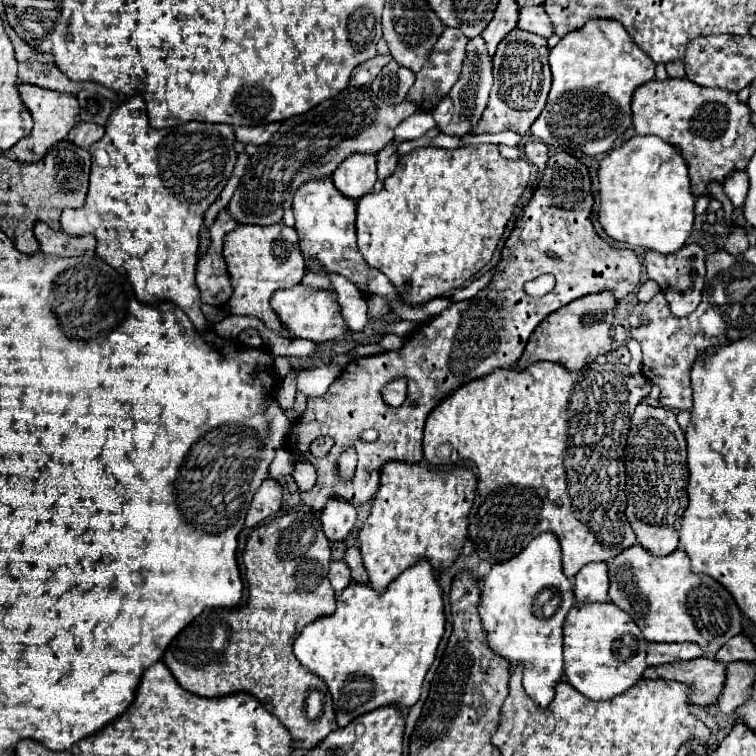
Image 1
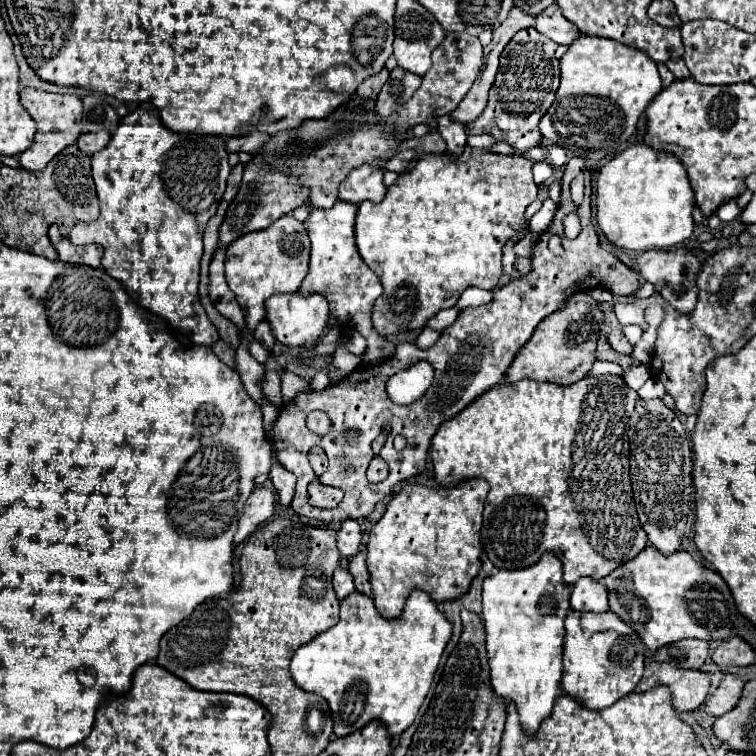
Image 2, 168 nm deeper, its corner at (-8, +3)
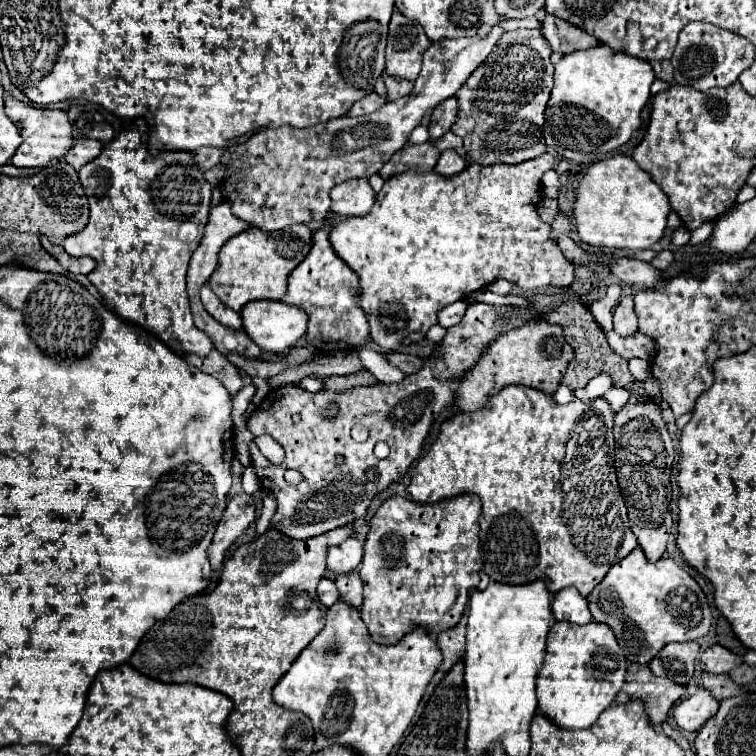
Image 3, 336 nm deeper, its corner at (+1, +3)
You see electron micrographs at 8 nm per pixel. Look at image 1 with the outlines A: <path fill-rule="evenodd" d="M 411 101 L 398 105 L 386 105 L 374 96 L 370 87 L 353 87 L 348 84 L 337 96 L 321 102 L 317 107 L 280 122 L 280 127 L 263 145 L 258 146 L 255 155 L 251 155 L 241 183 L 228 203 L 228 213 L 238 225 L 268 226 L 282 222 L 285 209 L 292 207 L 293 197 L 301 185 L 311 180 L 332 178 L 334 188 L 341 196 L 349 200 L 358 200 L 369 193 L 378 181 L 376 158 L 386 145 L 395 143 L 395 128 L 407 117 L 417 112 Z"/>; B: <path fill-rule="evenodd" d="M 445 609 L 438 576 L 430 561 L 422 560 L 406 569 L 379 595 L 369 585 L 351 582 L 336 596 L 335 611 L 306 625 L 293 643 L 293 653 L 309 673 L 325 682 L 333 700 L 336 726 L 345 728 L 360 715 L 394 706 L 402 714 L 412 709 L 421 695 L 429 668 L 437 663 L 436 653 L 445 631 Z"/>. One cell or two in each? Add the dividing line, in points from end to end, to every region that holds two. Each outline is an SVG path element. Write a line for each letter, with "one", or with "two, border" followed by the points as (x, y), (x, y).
A: two, border (374, 157), (372, 155), (355, 153), (336, 168), (331, 175), (332, 177)
B: one

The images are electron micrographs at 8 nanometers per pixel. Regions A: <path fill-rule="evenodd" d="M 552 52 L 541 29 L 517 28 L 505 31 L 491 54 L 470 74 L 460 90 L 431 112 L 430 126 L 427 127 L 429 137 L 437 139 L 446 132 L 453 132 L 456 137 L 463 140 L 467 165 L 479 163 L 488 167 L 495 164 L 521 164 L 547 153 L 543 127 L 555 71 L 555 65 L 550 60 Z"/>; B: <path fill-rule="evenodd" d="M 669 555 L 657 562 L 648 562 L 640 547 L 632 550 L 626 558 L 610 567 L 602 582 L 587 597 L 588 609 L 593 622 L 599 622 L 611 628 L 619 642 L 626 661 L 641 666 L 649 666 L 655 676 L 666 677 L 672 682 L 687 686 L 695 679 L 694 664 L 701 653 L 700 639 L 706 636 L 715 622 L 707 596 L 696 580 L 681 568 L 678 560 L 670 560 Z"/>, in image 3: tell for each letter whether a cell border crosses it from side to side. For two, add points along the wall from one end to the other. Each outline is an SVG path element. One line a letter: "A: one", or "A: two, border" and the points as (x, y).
A: two, border (454, 95), (457, 102), (457, 110), (450, 127), (451, 130)
B: two, border (699, 641), (687, 640), (668, 643), (648, 663), (649, 665)

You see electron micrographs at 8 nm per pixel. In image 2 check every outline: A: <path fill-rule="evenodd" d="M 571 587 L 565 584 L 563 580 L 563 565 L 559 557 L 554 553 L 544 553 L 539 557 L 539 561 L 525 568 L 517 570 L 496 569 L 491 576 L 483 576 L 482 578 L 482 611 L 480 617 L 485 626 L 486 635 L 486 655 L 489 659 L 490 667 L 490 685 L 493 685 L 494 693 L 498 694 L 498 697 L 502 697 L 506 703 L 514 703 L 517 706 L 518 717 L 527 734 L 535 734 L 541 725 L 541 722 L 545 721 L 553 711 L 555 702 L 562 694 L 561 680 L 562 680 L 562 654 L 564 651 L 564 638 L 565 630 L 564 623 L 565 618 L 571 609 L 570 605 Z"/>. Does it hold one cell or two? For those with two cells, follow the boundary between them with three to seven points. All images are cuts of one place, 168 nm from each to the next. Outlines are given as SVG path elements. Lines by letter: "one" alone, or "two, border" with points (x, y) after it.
A: one

